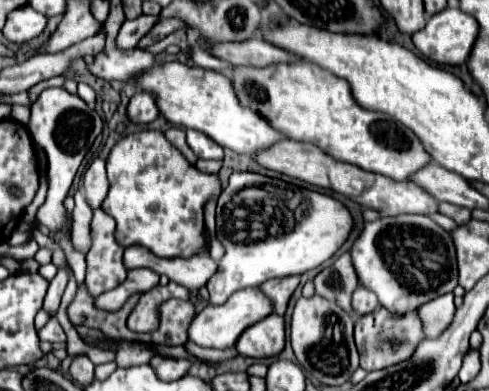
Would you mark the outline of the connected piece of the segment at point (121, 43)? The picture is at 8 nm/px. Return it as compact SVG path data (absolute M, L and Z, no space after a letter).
M138 16L134 20L126 20L116 36L116 48L118 50L130 50L138 44L138 40L158 22L154 16Z

